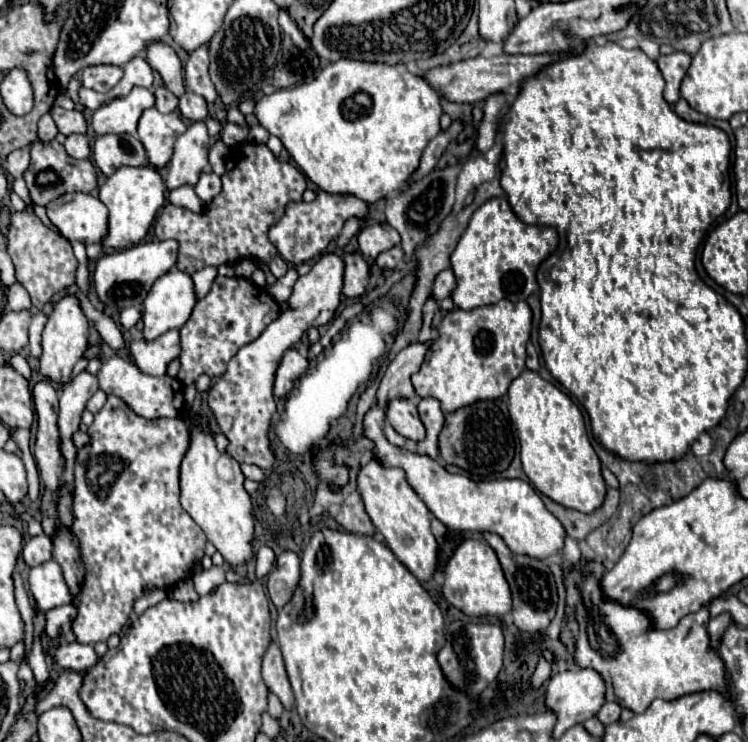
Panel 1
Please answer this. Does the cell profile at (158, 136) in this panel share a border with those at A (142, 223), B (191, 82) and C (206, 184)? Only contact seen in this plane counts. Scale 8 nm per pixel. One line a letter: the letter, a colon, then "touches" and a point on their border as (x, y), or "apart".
A: touches (155, 167)
B: apart
C: apart

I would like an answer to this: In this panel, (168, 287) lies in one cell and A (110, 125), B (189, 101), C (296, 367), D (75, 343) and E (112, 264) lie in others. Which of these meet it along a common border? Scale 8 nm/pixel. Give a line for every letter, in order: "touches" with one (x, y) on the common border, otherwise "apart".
A: apart
B: apart
C: apart
D: apart
E: touches (153, 285)

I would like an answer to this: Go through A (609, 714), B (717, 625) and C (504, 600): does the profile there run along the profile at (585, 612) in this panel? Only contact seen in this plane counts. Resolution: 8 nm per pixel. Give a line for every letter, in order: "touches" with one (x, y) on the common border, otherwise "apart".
A: touches (615, 701)
B: touches (709, 637)
C: apart

